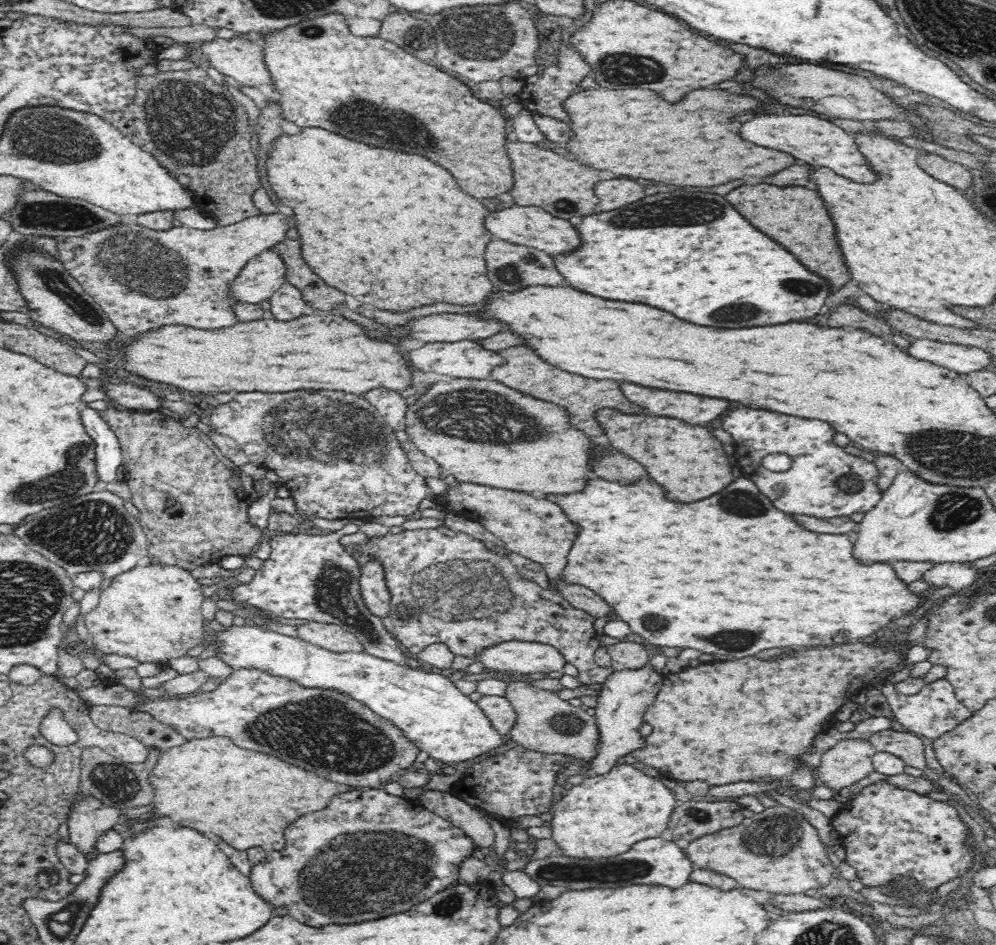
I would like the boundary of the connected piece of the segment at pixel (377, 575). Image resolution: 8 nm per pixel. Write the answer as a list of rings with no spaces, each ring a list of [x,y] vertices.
[[[378,561],[361,566],[360,594],[366,608],[374,616],[384,618],[391,611],[391,594],[385,583],[384,569]]]

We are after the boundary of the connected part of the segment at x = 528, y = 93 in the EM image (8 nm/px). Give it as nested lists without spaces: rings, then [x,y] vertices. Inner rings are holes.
[[[562,46],[558,50],[556,64],[542,67],[536,82],[524,84],[523,89],[518,93],[519,100],[523,108],[528,109],[533,114],[536,113],[564,120],[564,118],[560,118],[560,116],[564,116],[564,114],[561,114],[560,102],[564,98],[568,98],[568,95],[577,92],[579,88],[578,83],[580,80],[584,80],[588,74],[590,74],[588,64],[576,54],[576,51],[572,50],[572,48]]]

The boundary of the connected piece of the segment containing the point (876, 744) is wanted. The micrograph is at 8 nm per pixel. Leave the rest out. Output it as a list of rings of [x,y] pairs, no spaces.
[[[893,729],[882,730],[867,741],[875,752],[887,752],[901,758],[906,766],[923,771],[923,776],[932,783],[938,783],[939,775],[926,765],[924,741],[912,733],[895,732]]]

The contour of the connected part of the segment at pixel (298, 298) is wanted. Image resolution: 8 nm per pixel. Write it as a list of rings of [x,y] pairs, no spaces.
[[[286,281],[270,298],[271,312],[278,320],[290,320],[302,315],[307,301],[303,292],[293,284]]]

